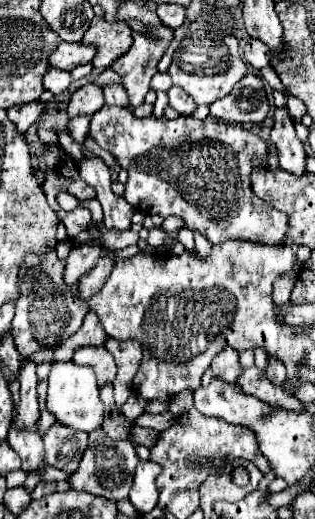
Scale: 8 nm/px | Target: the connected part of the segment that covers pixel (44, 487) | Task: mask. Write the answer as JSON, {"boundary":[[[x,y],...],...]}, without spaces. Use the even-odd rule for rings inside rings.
{"boundary":[[[39,481],[37,487],[33,489],[31,497],[33,499],[41,499],[47,493],[53,493],[53,491],[69,491],[69,489],[71,489],[71,485],[67,481]]]}

